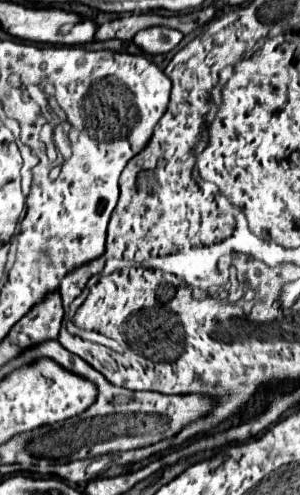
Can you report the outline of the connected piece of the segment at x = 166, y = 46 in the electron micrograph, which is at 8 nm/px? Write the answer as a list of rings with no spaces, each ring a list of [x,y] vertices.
[[[149,27],[149,29],[139,31],[133,37],[133,43],[149,55],[163,55],[175,49],[181,39],[183,39],[181,31],[167,29],[167,27]]]

